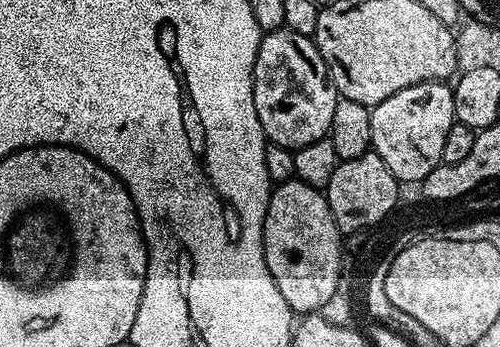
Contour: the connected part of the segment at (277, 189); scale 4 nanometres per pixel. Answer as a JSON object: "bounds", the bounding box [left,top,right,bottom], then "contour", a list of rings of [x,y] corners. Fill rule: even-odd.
{"bounds":[264,179,342,314],"contour":[[[290,179],[273,187],[264,219],[264,257],[266,266],[282,290],[282,298],[296,314],[316,314],[337,295],[342,249],[342,233],[337,228],[328,197],[319,188]]]}

